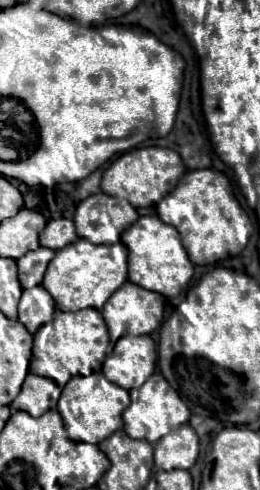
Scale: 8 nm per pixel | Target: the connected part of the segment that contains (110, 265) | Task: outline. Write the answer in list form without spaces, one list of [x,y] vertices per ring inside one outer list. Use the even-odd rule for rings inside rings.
[[[87,239],[57,251],[55,259],[47,267],[43,287],[51,293],[61,311],[79,311],[85,307],[101,309],[105,301],[127,281],[127,249],[121,243],[93,245]]]

